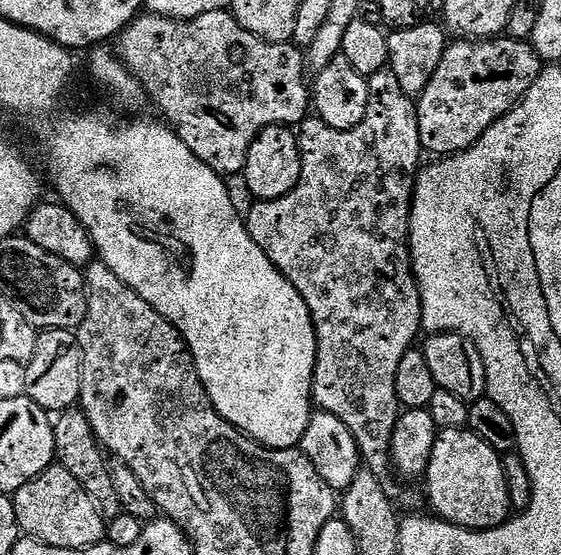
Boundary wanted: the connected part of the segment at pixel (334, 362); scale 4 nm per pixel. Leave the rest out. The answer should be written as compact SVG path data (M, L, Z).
M376 69L373 75L367 76L368 104L366 105L366 117L354 129L339 131L328 127L318 117L306 117L298 125L298 142L300 144L300 176L290 193L286 193L281 199L269 199L256 201L251 205L248 215L246 211L246 226L248 233L266 257L276 268L284 274L302 301L307 305L312 315L312 328L316 331L316 368L312 373L312 402L317 408L342 421L346 429L350 431L360 451L361 460L365 464L372 465L376 455L389 450L392 443L392 430L396 428L396 421L402 414L400 399L396 396L396 374L398 373L398 361L408 351L413 350L416 334L421 334L420 321L420 286L416 283L416 274L412 272L412 253L408 245L408 224L412 213L412 196L414 194L414 176L421 166L420 155L420 130L416 120L416 103L409 96L402 93L398 85L398 77L387 69Z

